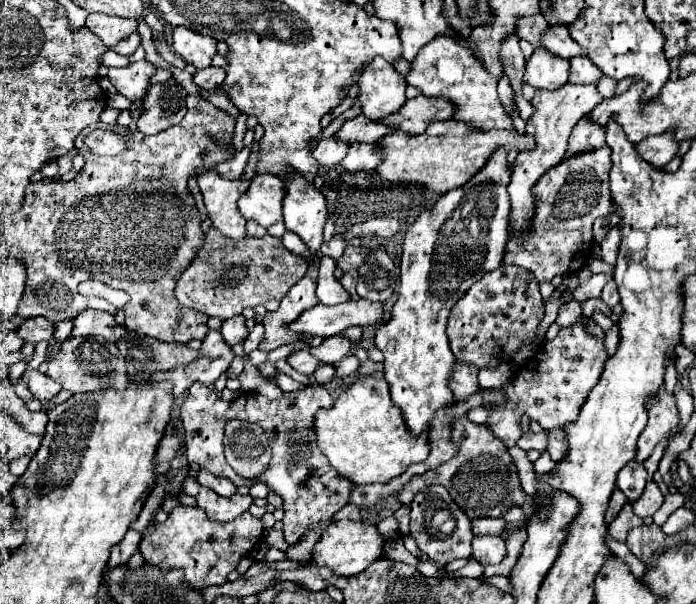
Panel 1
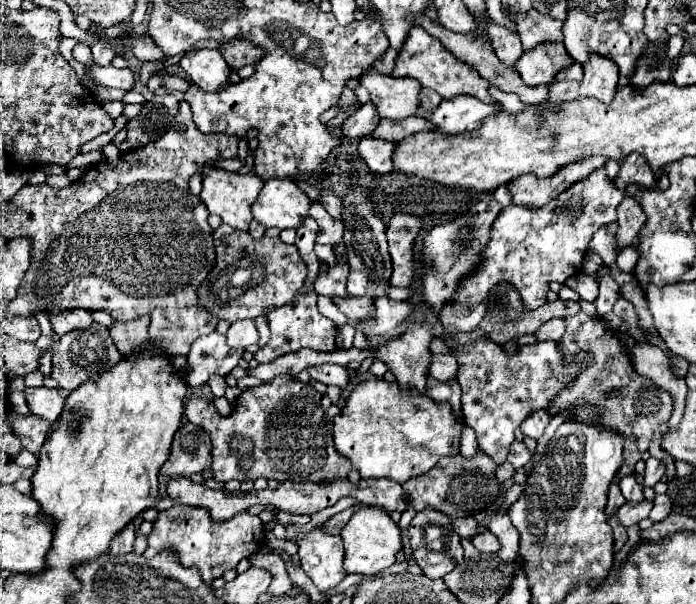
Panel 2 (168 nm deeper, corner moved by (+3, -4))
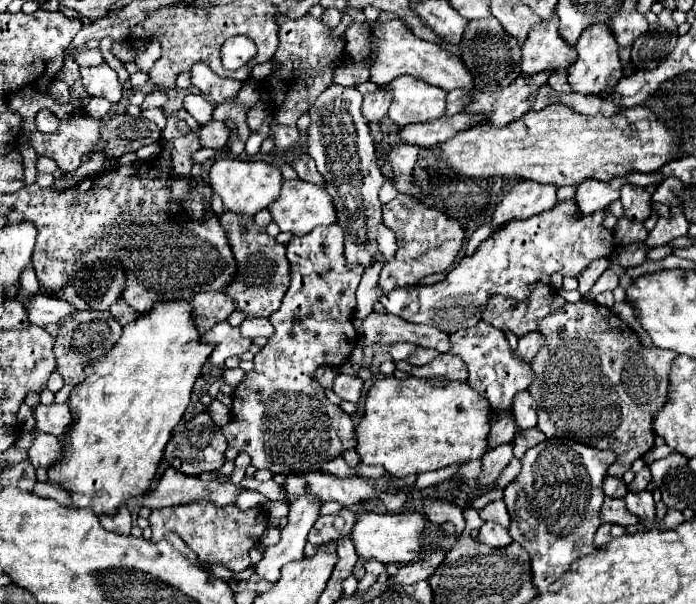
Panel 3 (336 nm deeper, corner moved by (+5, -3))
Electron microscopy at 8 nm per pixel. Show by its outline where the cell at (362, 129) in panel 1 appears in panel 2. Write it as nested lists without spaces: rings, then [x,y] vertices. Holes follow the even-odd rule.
[[[409,116],[399,122],[383,118],[371,136],[381,138],[381,140],[389,140],[389,142],[401,142],[403,138],[417,134],[417,132],[425,132],[425,130],[431,130],[431,124],[419,116]]]

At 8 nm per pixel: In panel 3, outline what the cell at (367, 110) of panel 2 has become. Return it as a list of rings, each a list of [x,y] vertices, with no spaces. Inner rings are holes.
[[[379,89],[377,93],[363,95],[361,113],[363,113],[363,117],[365,117],[367,123],[375,123],[375,121],[381,121],[387,115],[389,105],[391,105],[389,93],[385,93],[383,89]]]

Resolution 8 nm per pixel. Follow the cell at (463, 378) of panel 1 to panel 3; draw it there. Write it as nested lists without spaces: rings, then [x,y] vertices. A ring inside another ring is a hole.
[[[419,347],[411,357],[409,357],[409,363],[411,365],[427,365],[431,363],[435,357],[439,357],[439,353],[435,349],[423,349]]]

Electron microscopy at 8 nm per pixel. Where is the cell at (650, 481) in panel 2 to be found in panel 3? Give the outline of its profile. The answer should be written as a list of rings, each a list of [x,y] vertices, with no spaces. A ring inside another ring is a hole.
[[[645,465],[633,479],[633,483],[629,485],[629,489],[635,489],[635,491],[643,491],[647,489],[647,485],[651,483],[651,469]]]

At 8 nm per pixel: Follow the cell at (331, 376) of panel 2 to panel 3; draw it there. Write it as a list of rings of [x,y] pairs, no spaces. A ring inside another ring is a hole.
[[[339,373],[333,381],[333,391],[337,393],[337,397],[341,397],[343,401],[357,401],[361,395],[361,387],[363,387],[363,379],[355,377],[355,375],[343,375]]]

